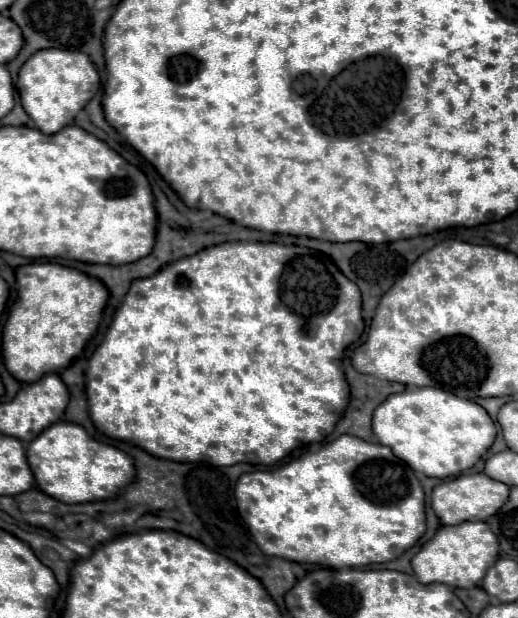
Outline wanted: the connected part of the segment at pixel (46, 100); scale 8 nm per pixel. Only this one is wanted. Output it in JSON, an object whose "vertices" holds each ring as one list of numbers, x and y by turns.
{"vertices":[[47,48,35,52,19,70,17,90,25,112,33,118,43,134,55,134,71,124,77,112,95,96,99,88,99,74,83,52]]}

